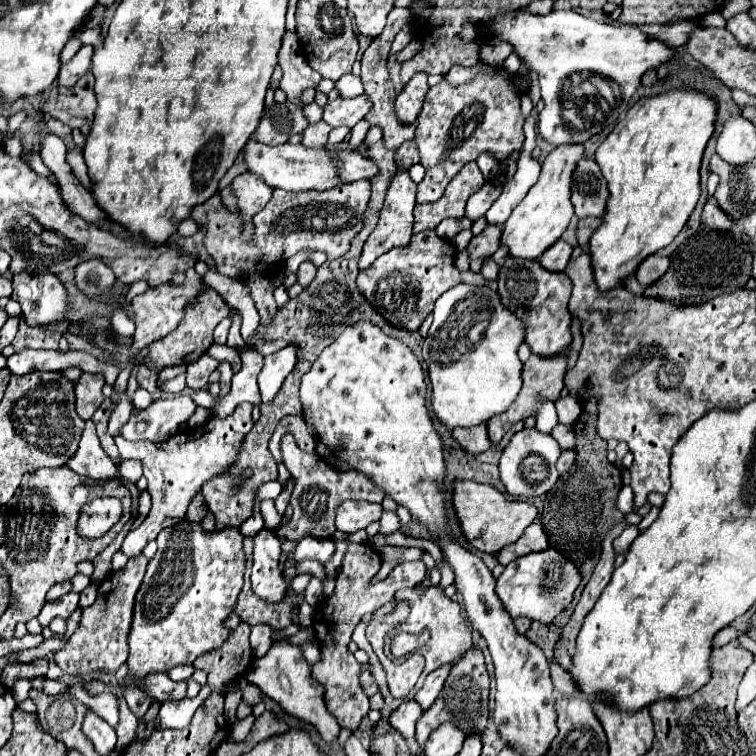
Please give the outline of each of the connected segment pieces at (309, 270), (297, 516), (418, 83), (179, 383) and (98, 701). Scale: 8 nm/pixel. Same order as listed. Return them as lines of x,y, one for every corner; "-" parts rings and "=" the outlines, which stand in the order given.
302,262
298,268
298,284
306,288
314,280
314,276
316,276
316,266
312,262
=
290,434
282,438
282,456
284,456
284,466
290,470
294,478
294,490
290,498
290,506
294,510
292,520
286,526
276,530
276,534
286,540
302,540
308,534
316,538
330,538
336,532
334,512
338,504
342,504
344,500
366,500
366,502
376,502
376,504
384,500
382,488
372,484
368,476
362,476
362,472
356,472
356,470
348,470
348,472
336,470
324,460
320,460
318,454
302,452
294,444
294,440
290,440
=
414,74
412,80
404,86
400,96
396,98
396,116
402,124
414,124
420,110
424,96
428,92
426,74
=
179,375
171,380
168,380
160,387
166,392
179,393
186,387
185,375
=
72,686
68,694
72,698
76,698
76,700
80,700
84,706
88,706
92,712
96,712
112,728
118,724
118,704
116,704
116,696
114,694
106,694
104,692
104,694
98,694
98,696
90,696
80,686

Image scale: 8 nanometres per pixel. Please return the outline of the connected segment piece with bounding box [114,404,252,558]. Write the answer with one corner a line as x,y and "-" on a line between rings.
240,404
228,418
210,418
200,430
178,432
176,436
172,436
162,444
150,444
142,440
128,442
116,436
114,440
120,450
120,456
142,462
144,476
148,480
148,492
152,496
152,510
148,518
136,530
128,532
120,550
128,558
136,558
142,554
144,546
150,540
156,540
158,532
184,520
188,504
202,490
202,486
208,480
228,472
236,464
238,450
244,442
244,436
250,430
252,430
252,404

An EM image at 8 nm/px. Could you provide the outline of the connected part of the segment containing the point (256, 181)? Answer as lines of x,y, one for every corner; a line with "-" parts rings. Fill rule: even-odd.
246,172
242,176
238,176
232,182
234,194
238,196
238,206
240,206
240,214
246,220
244,222
244,232
242,238
244,240
252,240
252,222
250,218
260,212
272,198
272,186
264,184
256,174

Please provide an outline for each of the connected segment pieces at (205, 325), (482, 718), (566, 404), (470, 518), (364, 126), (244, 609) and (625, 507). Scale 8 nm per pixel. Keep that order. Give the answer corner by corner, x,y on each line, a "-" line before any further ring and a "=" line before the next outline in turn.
206,286
206,292
202,292
202,296
198,298
198,304
194,304
194,308
190,308
190,312
186,312
186,320
182,320
182,324
166,338
154,342
148,346
148,356
144,360
144,364
158,364
160,368
166,366
174,366
174,364
190,364
194,360
198,360
202,354
206,354
206,350
212,344
212,332
216,328
216,324
230,316
230,308
224,304
224,300
216,294
216,290
212,290
210,286
=
472,646
462,654
460,660
452,662
452,670
444,682
444,688
440,690
436,702
418,718
416,722
416,742
424,751
426,738
430,732
442,724
442,722
454,722
462,728
464,734
470,732
482,732
488,722
488,692
490,692
490,678
486,672
484,656
478,646
=
567,396
555,402
559,423
572,425
582,413
582,405
577,398
=
456,480
452,486
452,506
456,512
456,518
460,522
460,530
464,538
480,552
496,554
504,546
516,542
526,526
534,522
538,516
536,506
520,500
506,500
504,494
494,490
492,486
470,482
470,480
=
360,120
360,122
352,128
352,134
350,134
350,140
348,140
348,142
350,142
354,148
356,148
358,144
362,144
362,140
366,138
368,128
370,128
370,122
368,122
368,120
366,120
366,122
364,122
364,120
=
246,536
243,539
243,548
246,552
246,574
244,574
244,586
238,594
238,602
234,606
234,614
240,616
242,622
248,622
250,626
256,624
268,624
272,630
284,630
290,624
292,604
290,598
282,604
266,604
264,600
258,600
258,596
250,590
250,569
253,559
253,538
=
624,486
624,488
620,490
618,498
616,498
616,508
618,508
622,514
628,514
628,512
632,510
632,498
634,498
632,490
630,490
628,486

